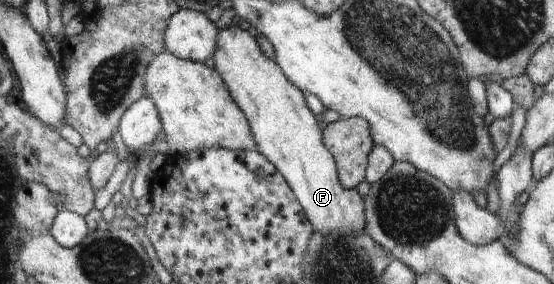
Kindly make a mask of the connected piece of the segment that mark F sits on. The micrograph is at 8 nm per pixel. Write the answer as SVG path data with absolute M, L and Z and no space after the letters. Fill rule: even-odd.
M238 25L227 26L218 30L216 50L212 54L214 69L220 74L231 98L238 109L244 114L248 122L252 138L258 146L258 152L271 162L276 170L285 178L288 186L294 192L306 218L310 220L313 230L322 233L350 233L363 232L365 226L364 197L358 193L357 188L346 189L341 185L335 158L330 150L324 146L322 130L308 108L303 92L282 72L276 60L266 58L260 46L254 40L254 32L242 30Z

